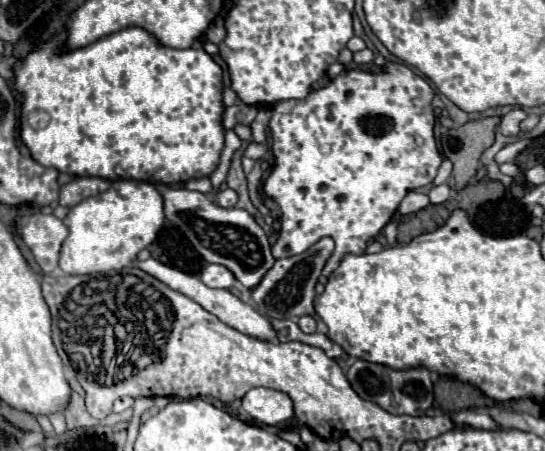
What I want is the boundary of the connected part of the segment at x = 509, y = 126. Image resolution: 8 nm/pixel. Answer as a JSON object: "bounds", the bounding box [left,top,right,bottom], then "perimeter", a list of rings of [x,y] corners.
{"bounds":[500,109,526,135],"perimeter":[[[512,109],[510,113],[506,113],[500,121],[500,133],[502,135],[520,135],[520,121],[526,119],[526,113],[522,109]]]}

